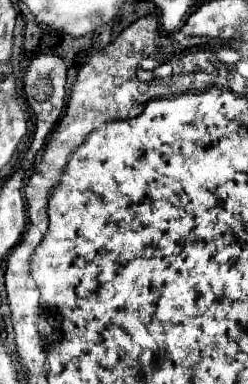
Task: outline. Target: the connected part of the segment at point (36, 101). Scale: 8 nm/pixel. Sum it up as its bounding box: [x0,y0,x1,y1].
[23,53,67,153]

